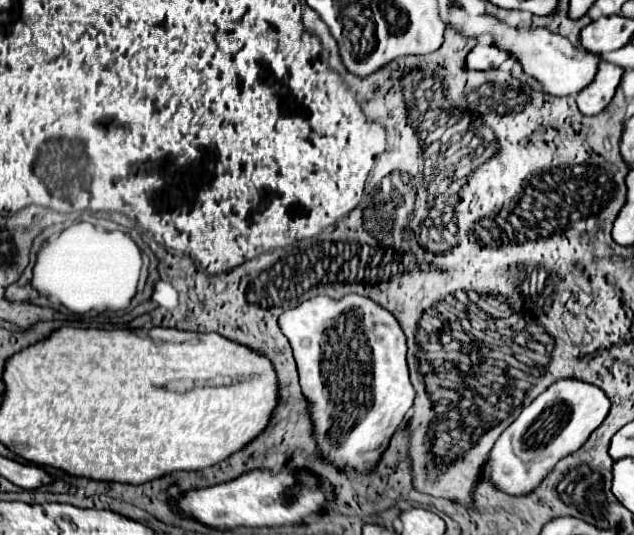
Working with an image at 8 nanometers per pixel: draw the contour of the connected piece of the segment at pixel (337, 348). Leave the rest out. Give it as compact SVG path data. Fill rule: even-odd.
M349 294L341 300L333 300L329 296L307 300L297 308L281 314L279 328L289 338L293 356L297 360L299 384L305 400L309 402L313 438L317 440L321 458L329 460L339 470L353 468L361 474L371 474L415 400L415 390L409 382L405 360L407 344L401 326L391 312L373 300Z

